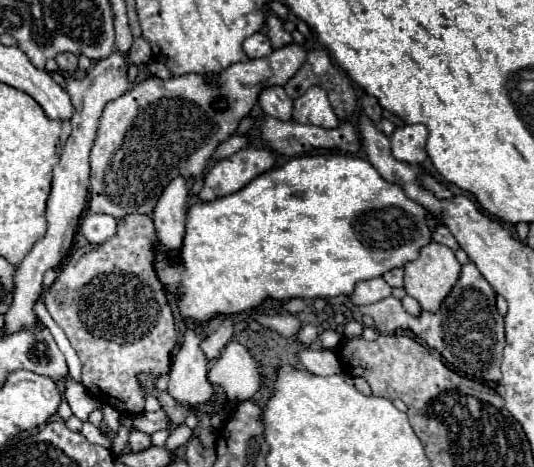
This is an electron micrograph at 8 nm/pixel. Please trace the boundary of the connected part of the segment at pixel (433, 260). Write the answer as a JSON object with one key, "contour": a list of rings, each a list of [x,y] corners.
{"contour":[[[432,240],[420,248],[420,256],[416,260],[404,264],[404,290],[406,294],[414,296],[420,302],[422,310],[434,312],[434,308],[438,308],[438,304],[456,284],[458,276],[460,276],[460,262],[456,260],[454,250]]]}

